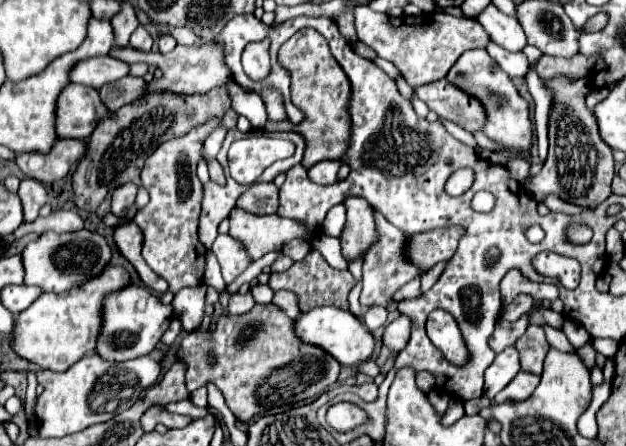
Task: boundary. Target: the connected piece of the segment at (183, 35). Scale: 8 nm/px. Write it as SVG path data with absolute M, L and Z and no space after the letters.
M165 28L165 30L161 30L161 34L173 34L177 38L177 42L183 46L203 44L203 40L199 36L195 36L193 32L189 32L189 28Z

